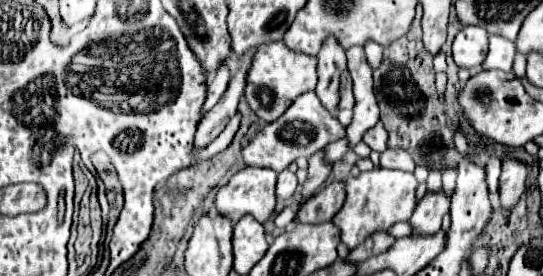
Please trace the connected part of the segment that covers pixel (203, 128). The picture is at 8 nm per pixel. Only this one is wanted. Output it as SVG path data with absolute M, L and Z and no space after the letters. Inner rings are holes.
M248 50L242 56L242 66L240 70L232 76L228 90L224 92L224 96L220 98L220 102L204 114L204 118L198 124L198 132L194 138L194 146L196 148L204 148L208 142L212 142L226 126L226 122L234 116L236 108L238 108L238 100L244 94L244 86L246 86L246 68L250 68L252 58L254 58L256 50Z

